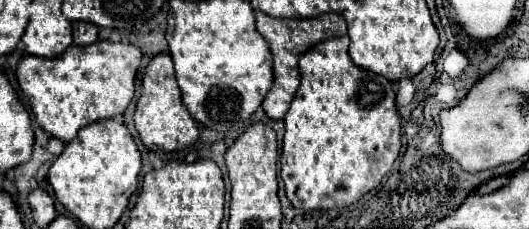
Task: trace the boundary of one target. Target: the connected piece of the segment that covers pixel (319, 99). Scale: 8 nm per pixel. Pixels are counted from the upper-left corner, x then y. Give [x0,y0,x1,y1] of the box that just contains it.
[281,36,401,212]

